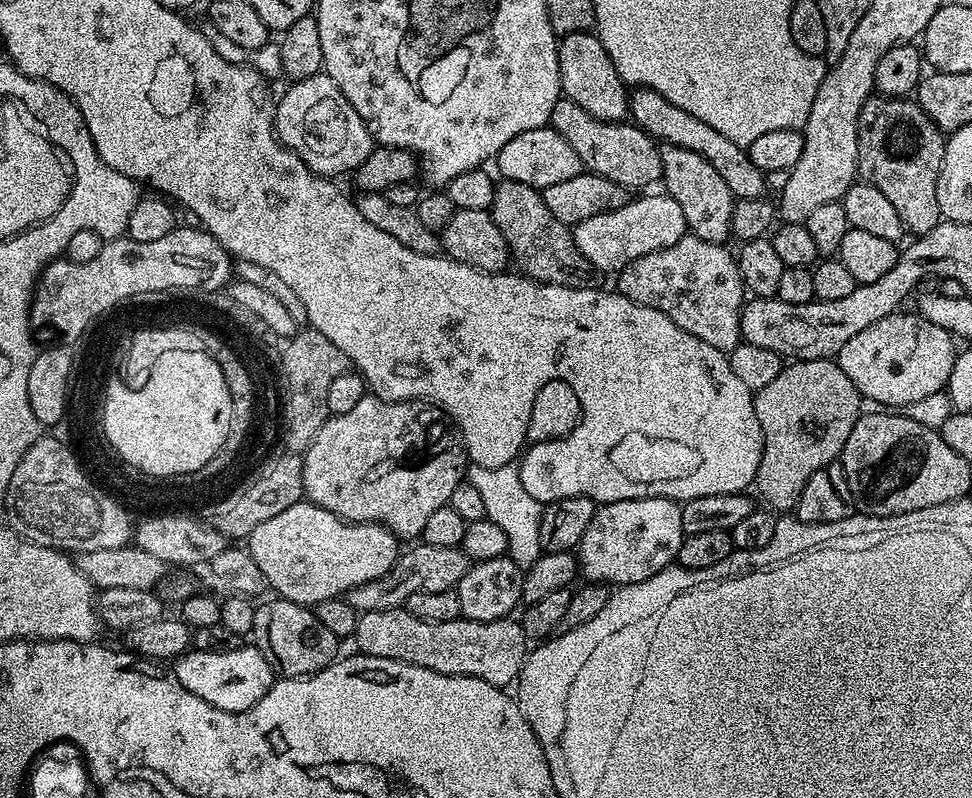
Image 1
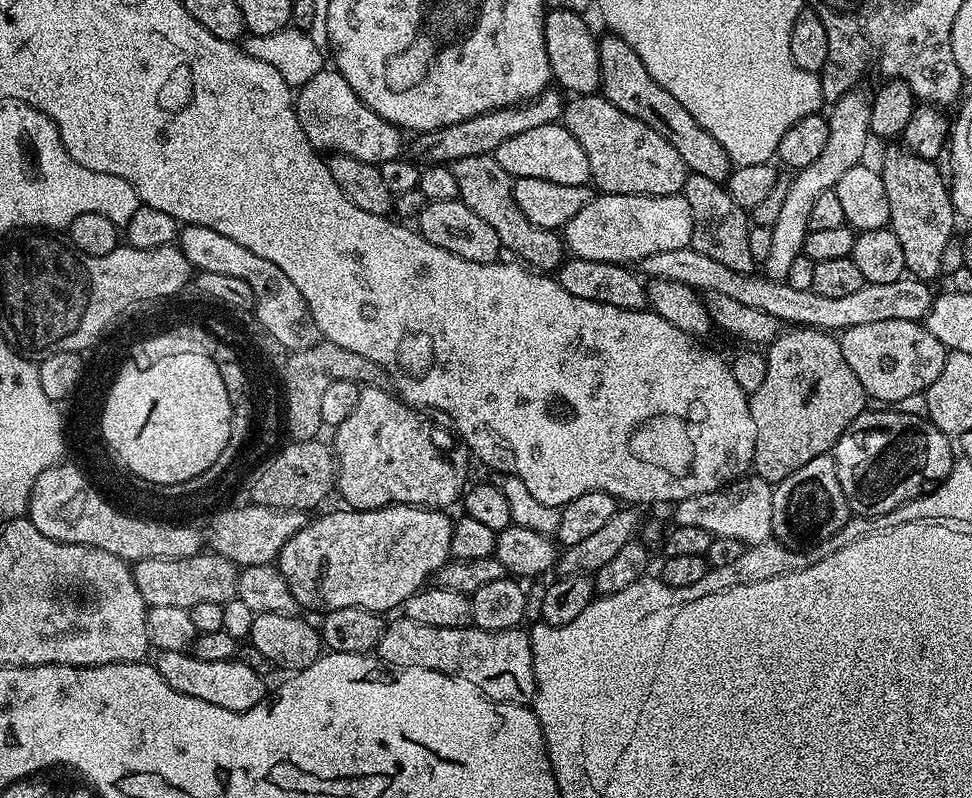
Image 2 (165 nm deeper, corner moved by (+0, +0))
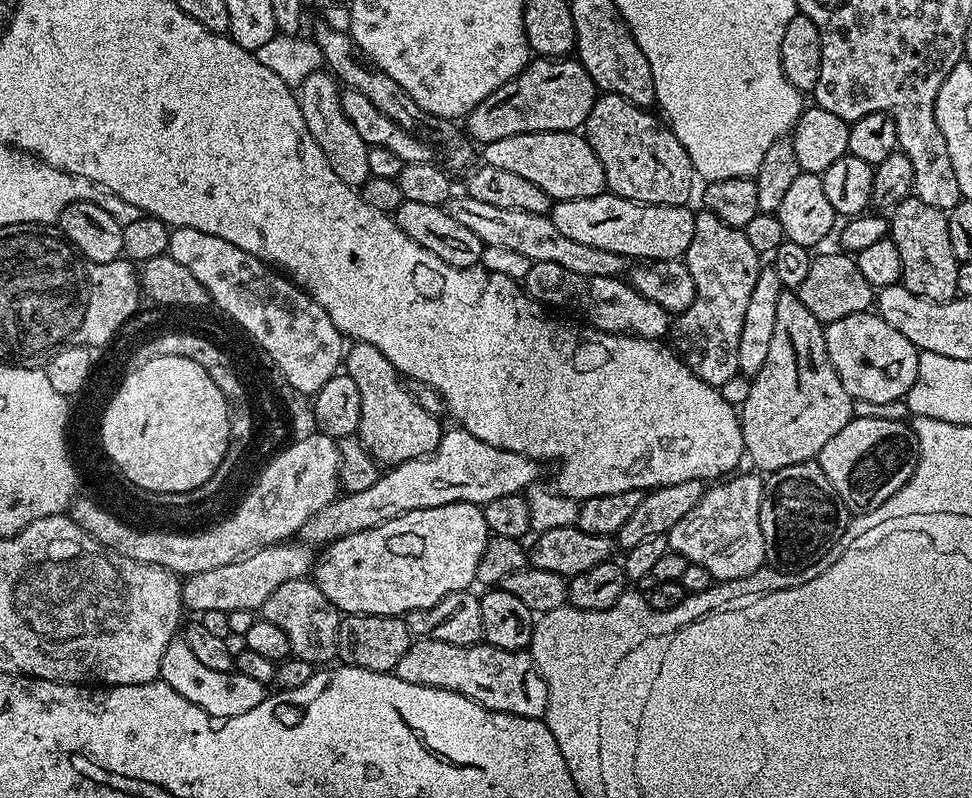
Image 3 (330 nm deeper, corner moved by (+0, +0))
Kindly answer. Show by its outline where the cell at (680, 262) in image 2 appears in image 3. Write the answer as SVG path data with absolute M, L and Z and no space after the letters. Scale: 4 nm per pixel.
M461 196L461 200L453 198L448 201L448 213L458 218L462 226L474 230L474 234L478 234L486 246L506 246L506 250L518 250L518 254L526 254L526 258L534 262L558 262L558 266L566 266L566 270L574 270L574 274L620 278L629 271L629 257L614 254L614 250L598 250L598 246L585 246L582 242L574 242L574 238L566 238L566 234L554 226L551 215L526 214L526 210L502 210L486 202L478 202L478 198L473 196Z

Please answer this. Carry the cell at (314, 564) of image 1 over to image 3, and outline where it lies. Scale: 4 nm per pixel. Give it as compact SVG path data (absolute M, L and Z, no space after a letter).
M454 502L446 506L430 506L426 510L410 510L398 518L390 518L370 530L346 534L346 538L327 545L314 564L318 590L330 598L341 614L354 616L398 616L419 608L434 606L446 594L463 592L473 587L478 562L488 545L489 530L483 507L470 502Z

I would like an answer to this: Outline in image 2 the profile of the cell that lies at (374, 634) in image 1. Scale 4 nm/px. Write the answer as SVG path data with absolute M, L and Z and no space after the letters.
M406 615L400 620L389 619L380 635L378 656L383 663L393 668L425 668L441 672L447 676L457 676L470 682L477 690L491 700L502 700L506 704L527 705L536 695L536 679L532 665L532 638L523 627L517 626L506 630L482 630L475 626L467 628L447 628L446 626L422 626Z

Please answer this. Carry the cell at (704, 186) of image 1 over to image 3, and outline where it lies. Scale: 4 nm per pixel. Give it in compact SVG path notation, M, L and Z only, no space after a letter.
M700 210L696 212L694 238L690 238L690 246L684 251L682 259L690 270L690 278L694 278L696 297L686 311L679 313L671 321L670 340L680 359L694 375L702 378L702 382L721 386L740 372L738 341L742 335L742 321L746 319L750 294L754 294L754 282L758 282L762 256L754 250L754 246L750 246L750 238L746 238L744 229L722 222L722 218L718 218L713 212Z

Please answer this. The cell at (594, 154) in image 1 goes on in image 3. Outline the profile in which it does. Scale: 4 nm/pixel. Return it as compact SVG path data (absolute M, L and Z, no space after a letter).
M609 92L597 95L594 106L590 110L590 114L586 118L582 129L582 135L587 140L588 145L594 150L594 154L598 154L598 162L602 162L602 170L604 171L604 182L607 191L613 196L621 196L627 200L633 200L639 204L683 204L689 203L688 199L692 196L692 180L694 181L694 173L692 163L686 154L686 150L682 146L682 142L678 142L678 138L672 133L671 128L659 115L651 116L653 113L646 108L640 108L637 104L631 104L626 98L615 96Z

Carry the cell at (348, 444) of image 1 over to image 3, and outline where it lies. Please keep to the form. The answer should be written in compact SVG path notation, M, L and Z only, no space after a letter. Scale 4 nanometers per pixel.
M356 342L347 349L342 364L346 375L354 378L354 386L358 386L358 398L362 398L359 438L377 465L395 466L419 456L431 456L442 435L441 421L414 402L386 354L378 346Z

